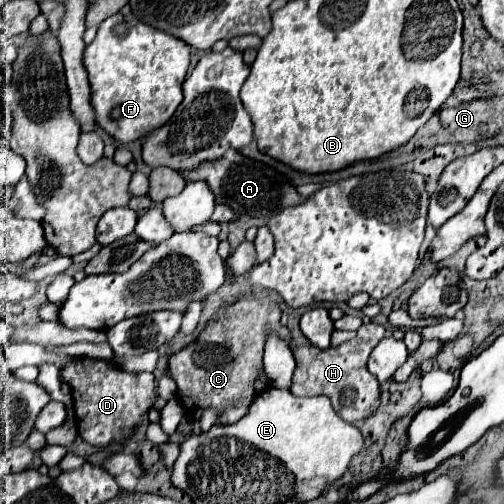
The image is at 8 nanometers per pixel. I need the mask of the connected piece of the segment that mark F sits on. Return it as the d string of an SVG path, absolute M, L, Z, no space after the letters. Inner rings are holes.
M111 15L105 23L99 25L97 37L91 45L87 45L83 53L83 63L89 73L91 105L95 111L97 125L119 143L131 143L135 139L145 137L149 131L165 125L183 101L181 85L189 71L189 53L191 47L187 43L141 23L135 15Z

